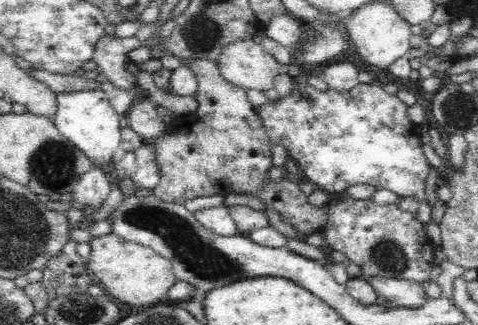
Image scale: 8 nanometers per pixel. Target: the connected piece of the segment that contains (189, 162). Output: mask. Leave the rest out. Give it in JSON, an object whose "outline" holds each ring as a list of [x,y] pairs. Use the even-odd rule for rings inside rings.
{"outline":[[[201,58],[179,61],[195,71],[198,87],[194,95],[198,107],[191,115],[189,129],[144,138],[144,145],[155,150],[160,175],[152,194],[165,202],[184,204],[196,197],[249,193],[277,209],[301,237],[306,238],[321,229],[327,223],[328,209],[311,205],[297,180],[267,181],[267,171],[273,167],[273,143],[265,131],[259,108],[251,103],[247,92],[229,83],[214,61]]]}

